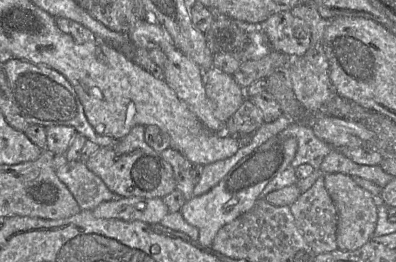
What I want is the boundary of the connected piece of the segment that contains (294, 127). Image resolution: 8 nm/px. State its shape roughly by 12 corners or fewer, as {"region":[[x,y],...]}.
{"region":[[292,123],[276,137],[293,137],[294,168],[307,163],[320,170],[334,149],[310,126]]}

